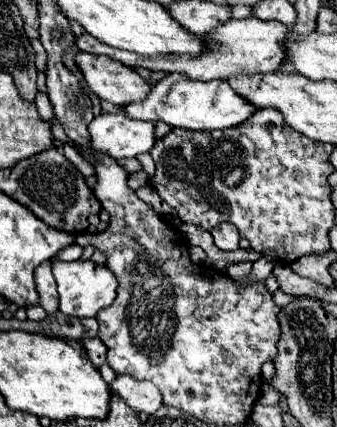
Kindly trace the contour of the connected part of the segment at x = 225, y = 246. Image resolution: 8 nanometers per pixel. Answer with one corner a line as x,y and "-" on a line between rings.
230,222
218,224
218,228
212,230
212,236
220,250
236,250
238,248
240,234
238,234
238,228
234,228
234,224
230,224

